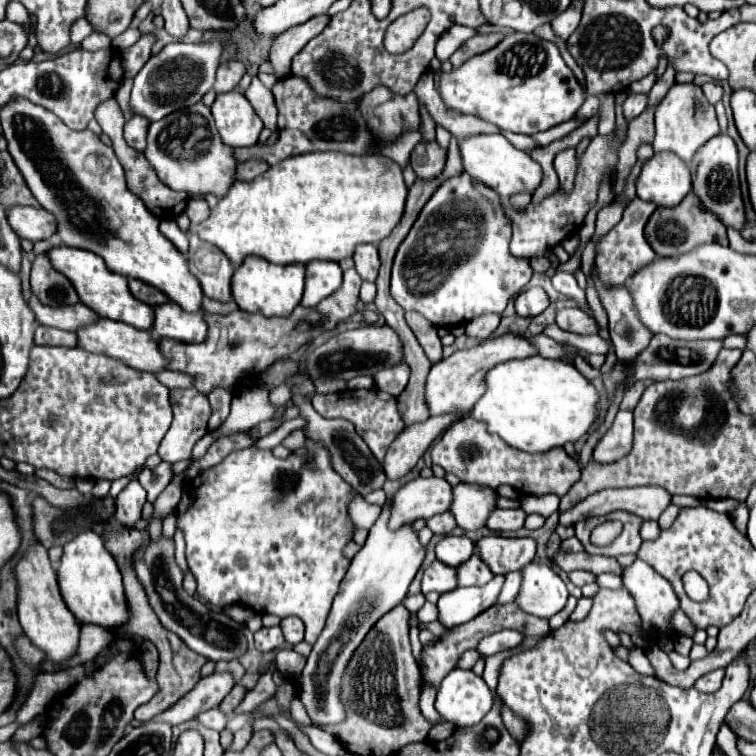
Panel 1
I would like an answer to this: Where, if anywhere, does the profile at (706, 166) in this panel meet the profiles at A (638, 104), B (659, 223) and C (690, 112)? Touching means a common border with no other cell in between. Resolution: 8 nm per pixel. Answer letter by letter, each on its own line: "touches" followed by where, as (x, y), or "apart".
A: apart
B: touches (708, 209)
C: touches (702, 145)

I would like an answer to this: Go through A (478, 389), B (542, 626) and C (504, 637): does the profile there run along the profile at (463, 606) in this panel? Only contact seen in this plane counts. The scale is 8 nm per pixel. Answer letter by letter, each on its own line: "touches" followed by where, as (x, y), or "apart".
A: apart
B: touches (474, 617)
C: apart

